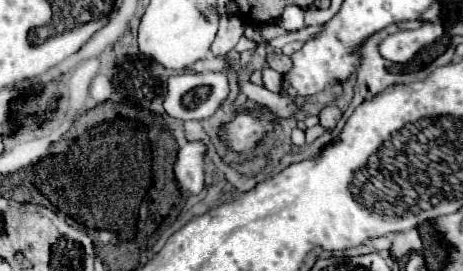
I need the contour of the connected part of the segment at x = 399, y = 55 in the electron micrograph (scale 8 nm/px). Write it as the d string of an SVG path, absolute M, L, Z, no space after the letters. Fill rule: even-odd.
M424 24L418 30L406 30L406 32L396 32L396 34L386 36L378 44L378 52L380 52L380 56L384 56L384 60L404 64L420 48L434 42L438 36L442 36L440 24Z

